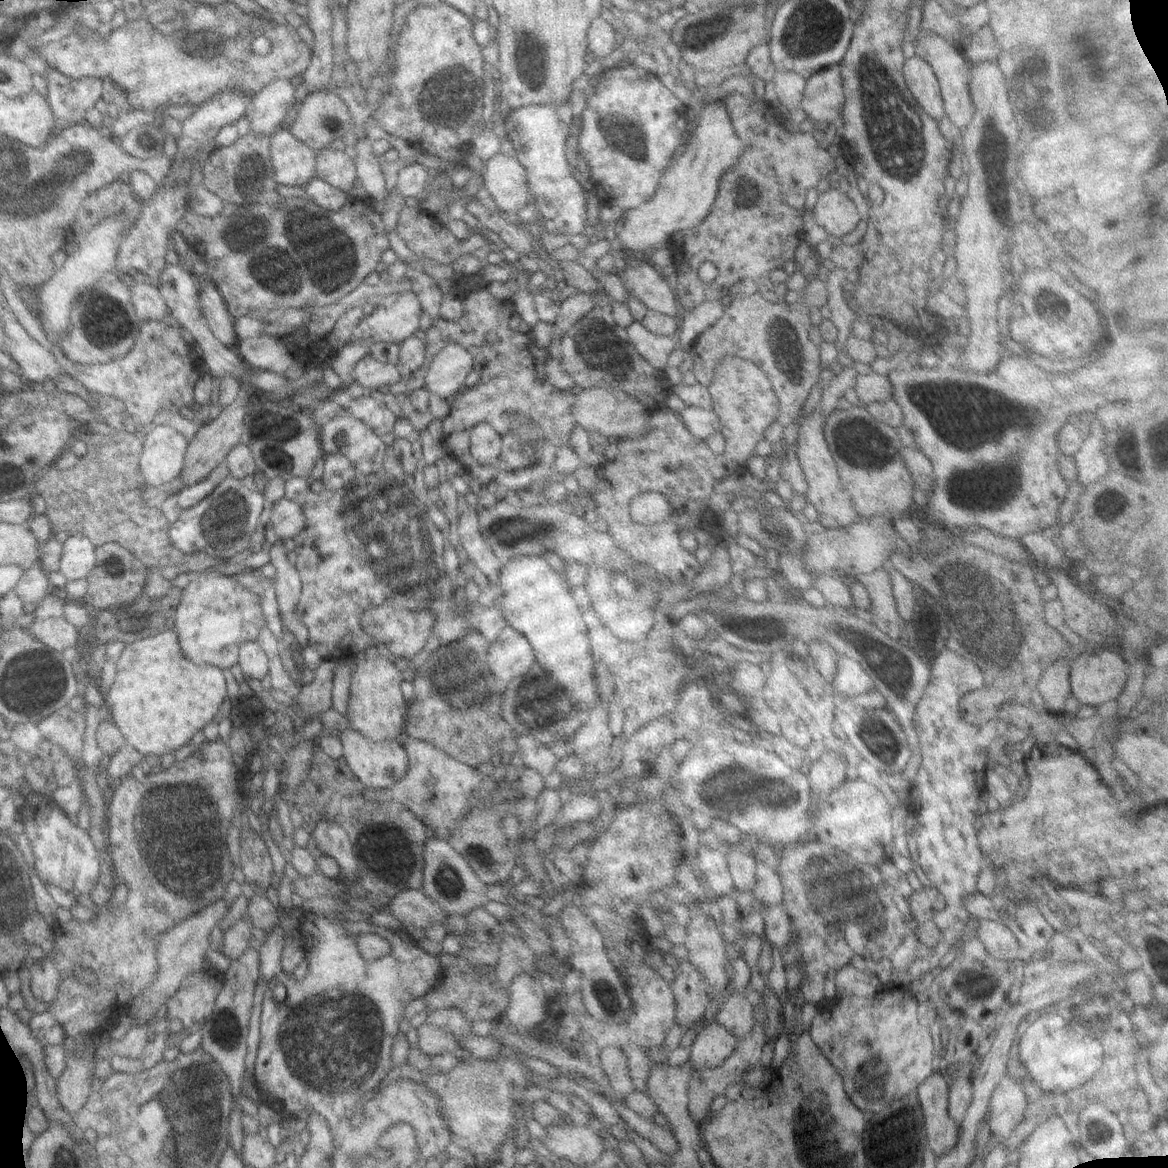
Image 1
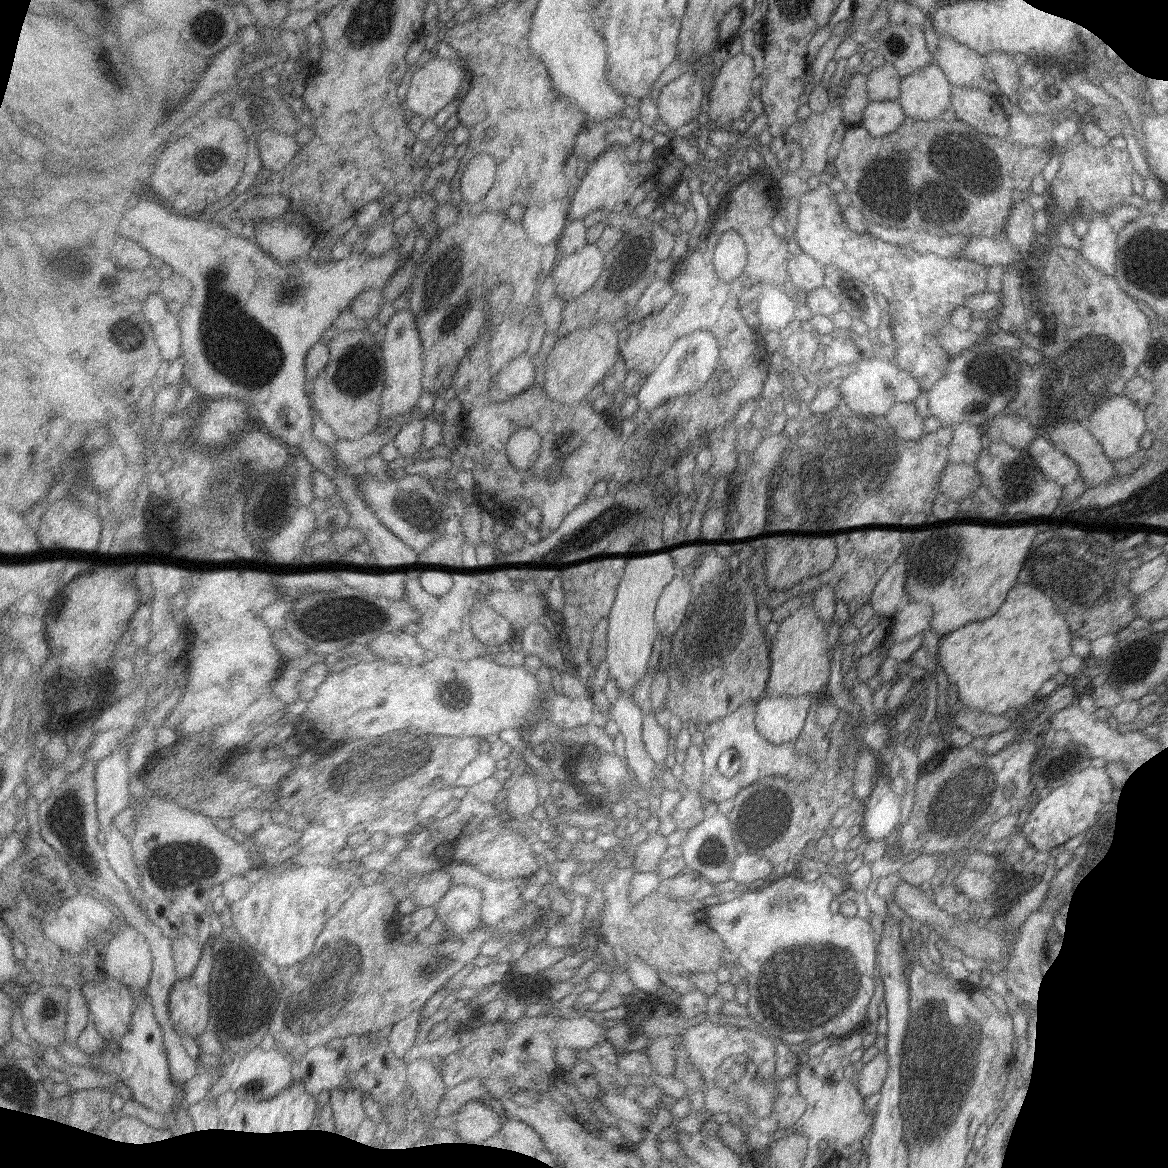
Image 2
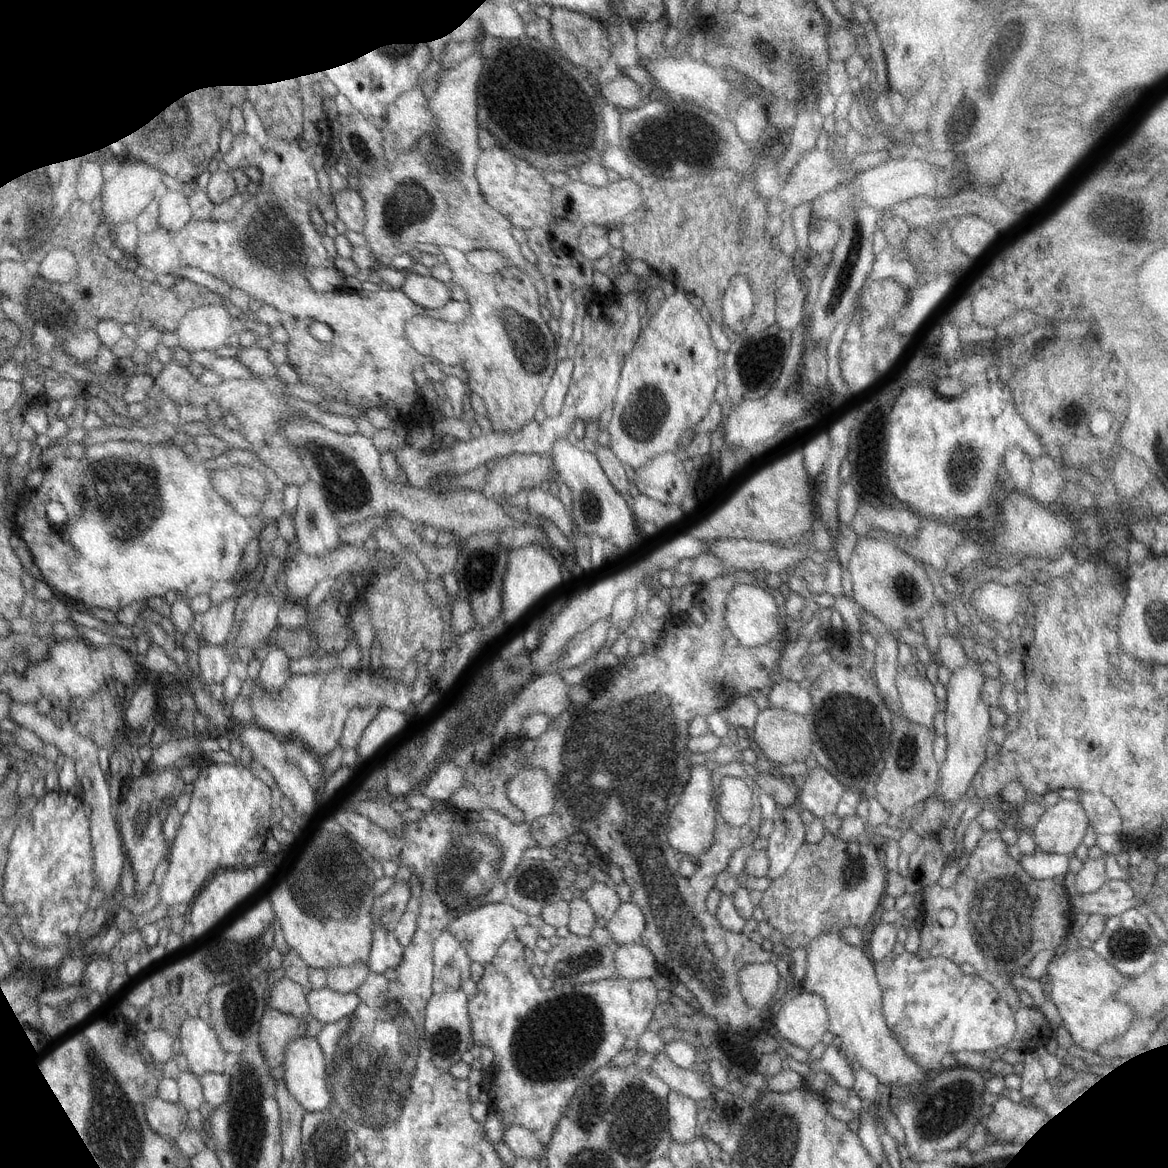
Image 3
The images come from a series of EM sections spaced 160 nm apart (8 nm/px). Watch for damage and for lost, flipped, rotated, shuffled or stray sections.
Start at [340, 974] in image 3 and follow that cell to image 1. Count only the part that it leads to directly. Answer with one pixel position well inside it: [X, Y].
[286, 520]

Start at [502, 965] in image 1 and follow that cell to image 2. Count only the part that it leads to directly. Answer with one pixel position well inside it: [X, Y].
[648, 855]

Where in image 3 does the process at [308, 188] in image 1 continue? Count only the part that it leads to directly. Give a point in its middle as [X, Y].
[681, 1109]

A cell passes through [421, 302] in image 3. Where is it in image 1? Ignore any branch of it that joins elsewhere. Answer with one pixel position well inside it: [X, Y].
[712, 1044]

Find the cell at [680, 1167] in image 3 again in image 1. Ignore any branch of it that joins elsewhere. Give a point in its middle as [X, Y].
[337, 169]

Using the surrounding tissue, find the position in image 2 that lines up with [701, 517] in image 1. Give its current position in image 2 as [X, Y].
[503, 483]

